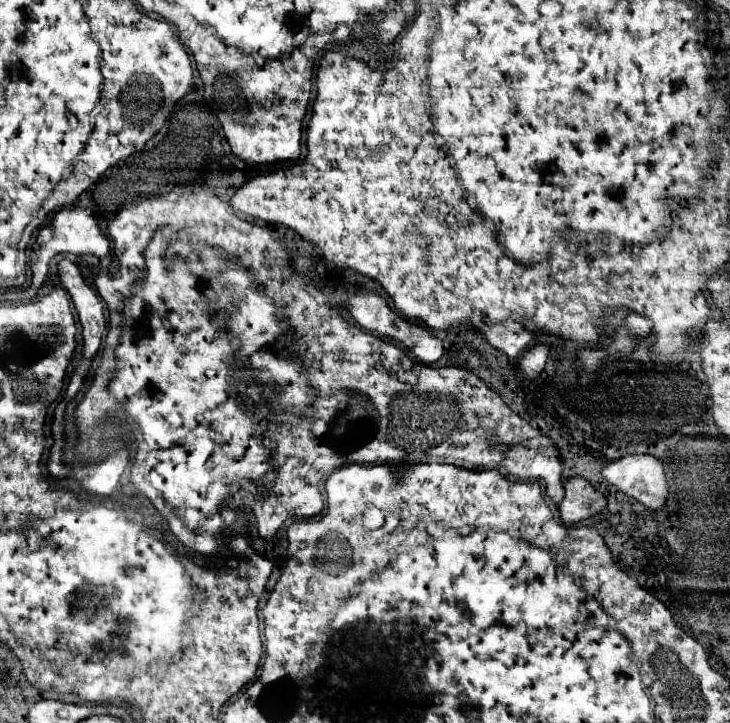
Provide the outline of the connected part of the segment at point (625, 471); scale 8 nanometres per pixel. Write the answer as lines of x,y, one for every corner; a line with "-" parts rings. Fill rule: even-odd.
625,455
603,467
603,477
619,491
657,511
665,505
669,485
663,463
651,455

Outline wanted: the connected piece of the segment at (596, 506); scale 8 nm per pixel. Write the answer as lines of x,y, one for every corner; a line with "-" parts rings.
571,477
565,483
565,499
559,505
561,519
567,525
575,525
601,513
607,507
607,499
589,481
581,477

